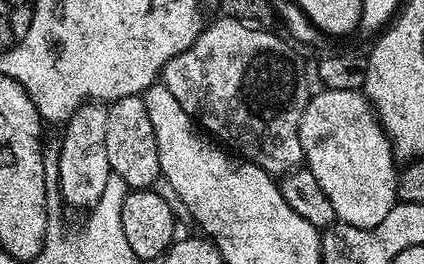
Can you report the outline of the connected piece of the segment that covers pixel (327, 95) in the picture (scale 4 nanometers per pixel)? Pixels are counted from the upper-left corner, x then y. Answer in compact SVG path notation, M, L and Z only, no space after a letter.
M326 87L320 91L312 95L299 123L305 167L333 202L342 223L358 228L378 226L397 203L397 157L391 150L391 139L362 91Z

